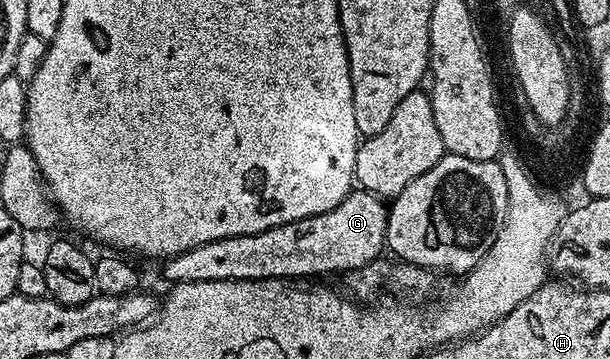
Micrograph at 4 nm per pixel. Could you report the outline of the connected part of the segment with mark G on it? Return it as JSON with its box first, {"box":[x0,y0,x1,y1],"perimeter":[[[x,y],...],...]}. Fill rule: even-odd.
{"box":[163,188,389,283],"perimeter":[[[353,188],[352,192],[338,203],[338,207],[330,207],[330,211],[322,211],[322,215],[310,215],[306,219],[298,219],[290,223],[282,223],[278,227],[270,227],[266,231],[258,231],[254,235],[238,235],[226,239],[214,239],[214,243],[202,243],[202,247],[190,247],[190,251],[182,251],[182,255],[167,258],[163,262],[164,277],[168,283],[206,283],[207,281],[270,281],[273,279],[320,279],[323,273],[341,273],[347,275],[354,269],[361,269],[385,252],[388,236],[389,206],[374,193],[367,193],[362,188]]]}

